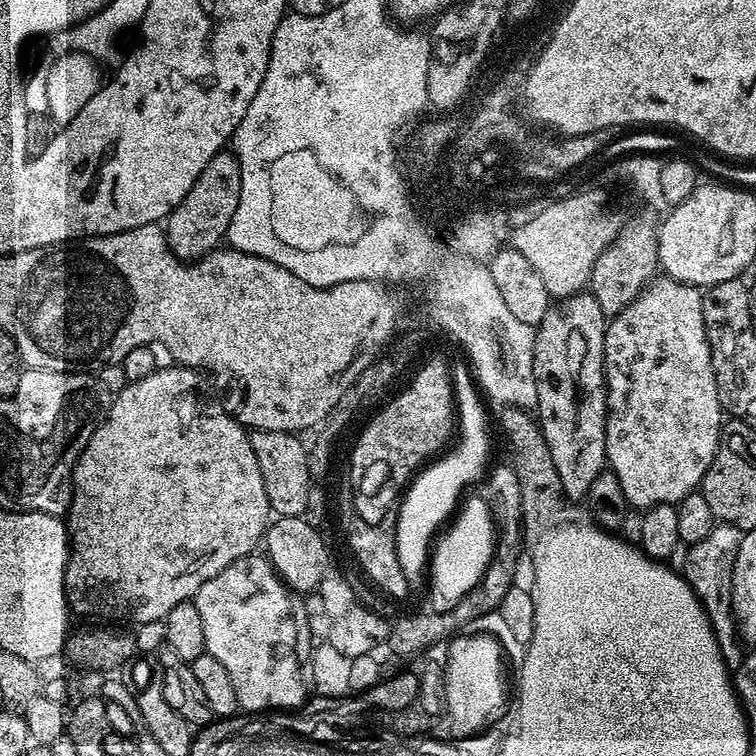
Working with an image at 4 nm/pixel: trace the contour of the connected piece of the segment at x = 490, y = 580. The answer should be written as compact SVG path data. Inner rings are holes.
M512 482L508 485L500 484L492 493L487 493L486 499L498 525L498 535L495 537L495 552L491 564L485 570L484 576L469 593L447 611L431 614L432 616L404 616L397 624L393 623L386 648L394 655L416 656L419 652L434 647L439 640L447 641L455 637L461 630L467 629L472 620L495 613L512 585L515 585L515 570L519 564L520 552L525 546L521 529L520 490Z

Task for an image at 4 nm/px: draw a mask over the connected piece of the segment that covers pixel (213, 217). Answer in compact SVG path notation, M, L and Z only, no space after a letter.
M221 150L214 154L214 158L206 162L206 170L202 170L194 186L190 186L190 194L186 194L166 218L168 245L178 259L195 262L225 243L230 218L234 218L234 210L238 210L241 190L242 170L235 151Z

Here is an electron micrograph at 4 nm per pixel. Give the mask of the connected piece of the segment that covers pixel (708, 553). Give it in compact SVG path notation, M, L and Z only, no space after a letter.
M717 523L702 542L689 547L682 573L710 618L718 642L718 650L722 654L729 673L732 674L736 673L738 666L742 666L746 655L741 637L736 630L736 619L732 609L732 575L734 574L734 562L738 558L741 535L740 529L729 524Z

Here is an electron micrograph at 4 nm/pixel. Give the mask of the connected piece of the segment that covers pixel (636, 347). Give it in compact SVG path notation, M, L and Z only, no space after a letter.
M656 278L640 293L640 297L626 310L620 312L604 330L604 379L608 390L608 421L606 422L606 454L608 459L606 464L618 478L619 484L622 485L622 494L626 494L626 502L636 510L647 510L659 504L679 505L681 500L701 487L706 470L720 448L722 409L718 398L718 386L714 378L712 348L708 345L708 335L702 318L703 301L701 289L695 288L692 284L683 284L667 278Z

